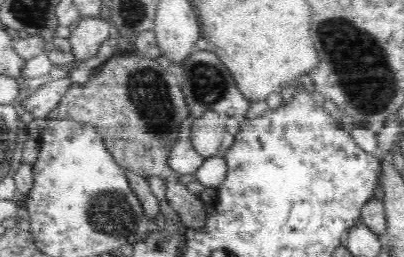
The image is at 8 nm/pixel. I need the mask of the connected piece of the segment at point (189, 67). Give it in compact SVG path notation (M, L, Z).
M196 50L178 67L175 73L180 83L182 94L186 99L189 114L198 118L204 116L208 111L217 112L227 117L242 117L250 109L250 101L240 93L232 74L220 62L220 59L210 51Z

